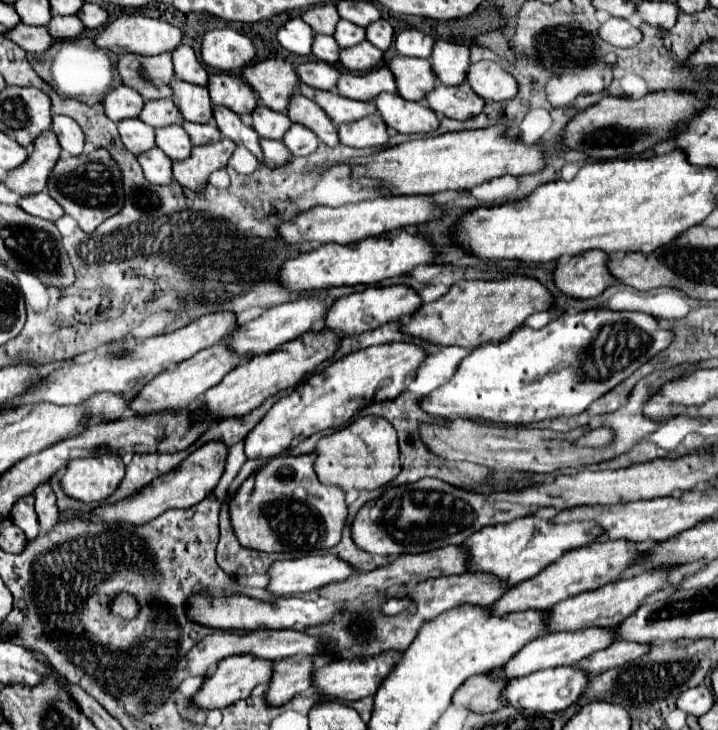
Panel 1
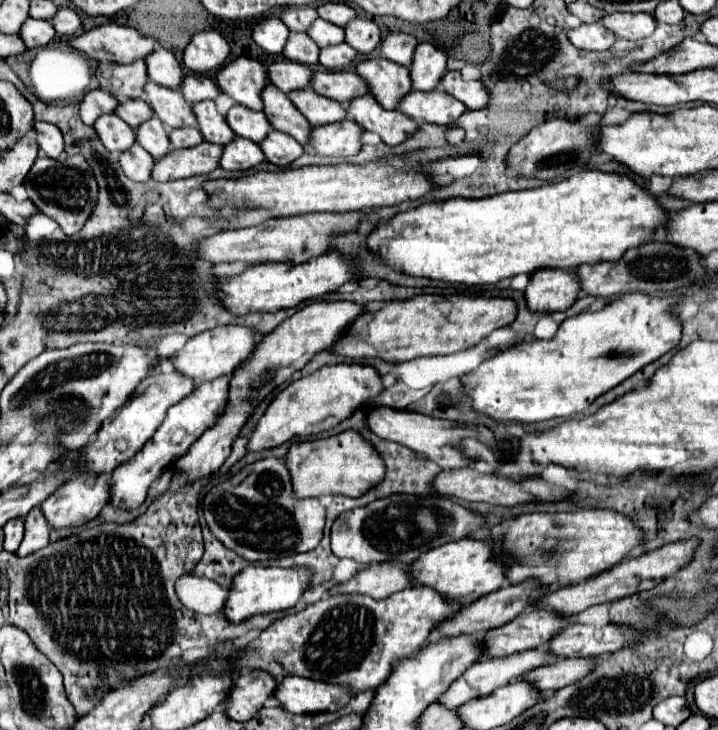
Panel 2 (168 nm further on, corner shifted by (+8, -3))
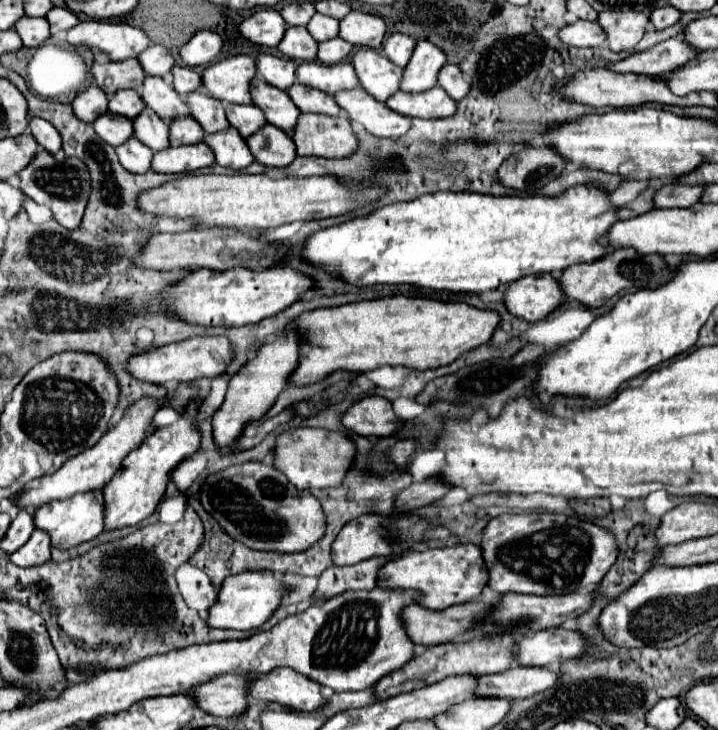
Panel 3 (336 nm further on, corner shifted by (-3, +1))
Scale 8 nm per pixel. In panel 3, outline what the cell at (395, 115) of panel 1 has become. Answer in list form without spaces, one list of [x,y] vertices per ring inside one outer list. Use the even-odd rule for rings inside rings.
[[[360,86],[354,90],[348,90],[348,92],[338,92],[338,94],[334,94],[334,98],[340,104],[340,108],[346,110],[346,114],[350,116],[352,122],[362,124],[366,128],[366,132],[370,132],[374,136],[400,138],[412,126],[412,120],[408,116],[390,110],[382,102],[376,102],[376,98],[372,98]]]

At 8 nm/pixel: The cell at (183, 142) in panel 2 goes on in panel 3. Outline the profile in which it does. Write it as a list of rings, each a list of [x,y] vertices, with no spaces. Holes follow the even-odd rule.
[[[176,118],[170,122],[170,145],[196,144],[204,140],[204,130],[200,130],[200,124],[194,118]]]

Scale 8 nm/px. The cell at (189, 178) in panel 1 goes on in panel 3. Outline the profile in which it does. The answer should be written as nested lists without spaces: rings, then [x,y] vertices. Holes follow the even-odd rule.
[[[198,142],[192,146],[178,146],[178,148],[166,148],[162,152],[156,152],[152,160],[152,170],[182,174],[182,172],[208,168],[212,164],[214,164],[212,148],[206,142]]]

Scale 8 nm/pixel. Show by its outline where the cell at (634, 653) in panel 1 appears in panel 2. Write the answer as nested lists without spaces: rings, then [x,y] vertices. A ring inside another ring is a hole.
[[[559,658],[553,662],[547,662],[535,670],[529,670],[521,676],[521,680],[529,682],[541,692],[553,692],[563,686],[569,686],[577,682],[577,678],[583,678],[583,674],[589,674],[589,666],[593,666],[593,660],[583,658]]]

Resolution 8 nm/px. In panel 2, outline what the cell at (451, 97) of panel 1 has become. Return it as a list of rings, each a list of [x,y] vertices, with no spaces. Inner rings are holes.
[[[441,88],[431,92],[409,92],[395,110],[401,110],[405,116],[415,122],[429,124],[453,124],[467,108],[463,102],[457,102],[453,96],[445,94]]]

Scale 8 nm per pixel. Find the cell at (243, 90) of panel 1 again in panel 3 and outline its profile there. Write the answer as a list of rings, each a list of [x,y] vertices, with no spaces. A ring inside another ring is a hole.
[[[174,66],[172,68],[172,78],[174,78],[174,82],[172,82],[174,90],[182,96],[186,96],[188,92],[196,92],[196,90],[204,88],[200,74],[194,72],[188,66]]]

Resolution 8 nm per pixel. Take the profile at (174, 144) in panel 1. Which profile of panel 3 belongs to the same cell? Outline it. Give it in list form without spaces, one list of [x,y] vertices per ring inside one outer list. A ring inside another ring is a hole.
[[[148,108],[134,118],[134,136],[146,146],[150,146],[154,152],[166,150],[170,146],[168,124],[154,110]]]

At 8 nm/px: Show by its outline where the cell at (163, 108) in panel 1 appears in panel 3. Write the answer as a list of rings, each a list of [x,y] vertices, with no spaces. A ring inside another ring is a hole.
[[[118,90],[116,96],[110,98],[108,110],[112,114],[120,114],[126,118],[136,118],[144,110],[144,102],[140,102],[140,94],[136,90]]]

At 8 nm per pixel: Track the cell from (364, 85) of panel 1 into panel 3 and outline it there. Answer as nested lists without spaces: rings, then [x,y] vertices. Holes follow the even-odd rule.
[[[302,62],[296,68],[296,80],[328,94],[352,90],[360,84],[356,78],[356,70],[350,62],[340,62],[332,66],[324,66],[320,62]]]

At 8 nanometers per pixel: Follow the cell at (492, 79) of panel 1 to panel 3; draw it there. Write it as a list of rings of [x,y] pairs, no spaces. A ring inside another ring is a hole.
[[[446,64],[438,74],[438,84],[448,92],[450,98],[462,100],[468,96],[468,90],[472,90],[472,84],[464,78],[462,70],[454,64]]]

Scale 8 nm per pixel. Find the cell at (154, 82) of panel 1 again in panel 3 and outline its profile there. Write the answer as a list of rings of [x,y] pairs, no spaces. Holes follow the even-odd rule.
[[[130,58],[130,60],[124,60],[124,62],[94,64],[92,74],[94,74],[96,84],[106,94],[114,94],[116,90],[122,90],[122,88],[140,90],[140,86],[144,84],[144,78],[146,78],[144,70],[140,70],[138,58]]]

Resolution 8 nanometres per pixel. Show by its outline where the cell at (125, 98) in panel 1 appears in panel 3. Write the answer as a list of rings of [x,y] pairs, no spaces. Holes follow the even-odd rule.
[[[88,86],[72,102],[74,114],[84,122],[94,122],[100,114],[108,110],[108,96],[98,86]]]

